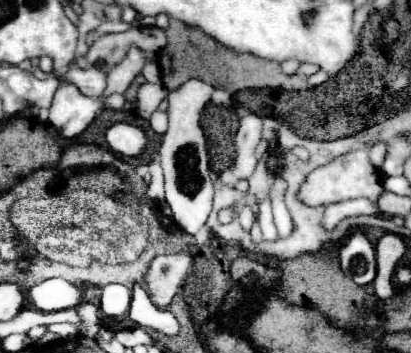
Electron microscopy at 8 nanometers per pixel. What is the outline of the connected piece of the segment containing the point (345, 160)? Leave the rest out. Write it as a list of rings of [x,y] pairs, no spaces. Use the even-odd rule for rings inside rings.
[[[360,148],[360,150],[352,150],[346,152],[338,158],[334,158],[332,162],[316,168],[304,182],[304,186],[300,188],[300,196],[308,206],[320,206],[320,204],[332,204],[332,202],[342,202],[342,200],[350,200],[350,198],[370,198],[376,204],[376,198],[384,192],[382,182],[380,182],[380,174],[378,170],[372,166],[368,150]]]

